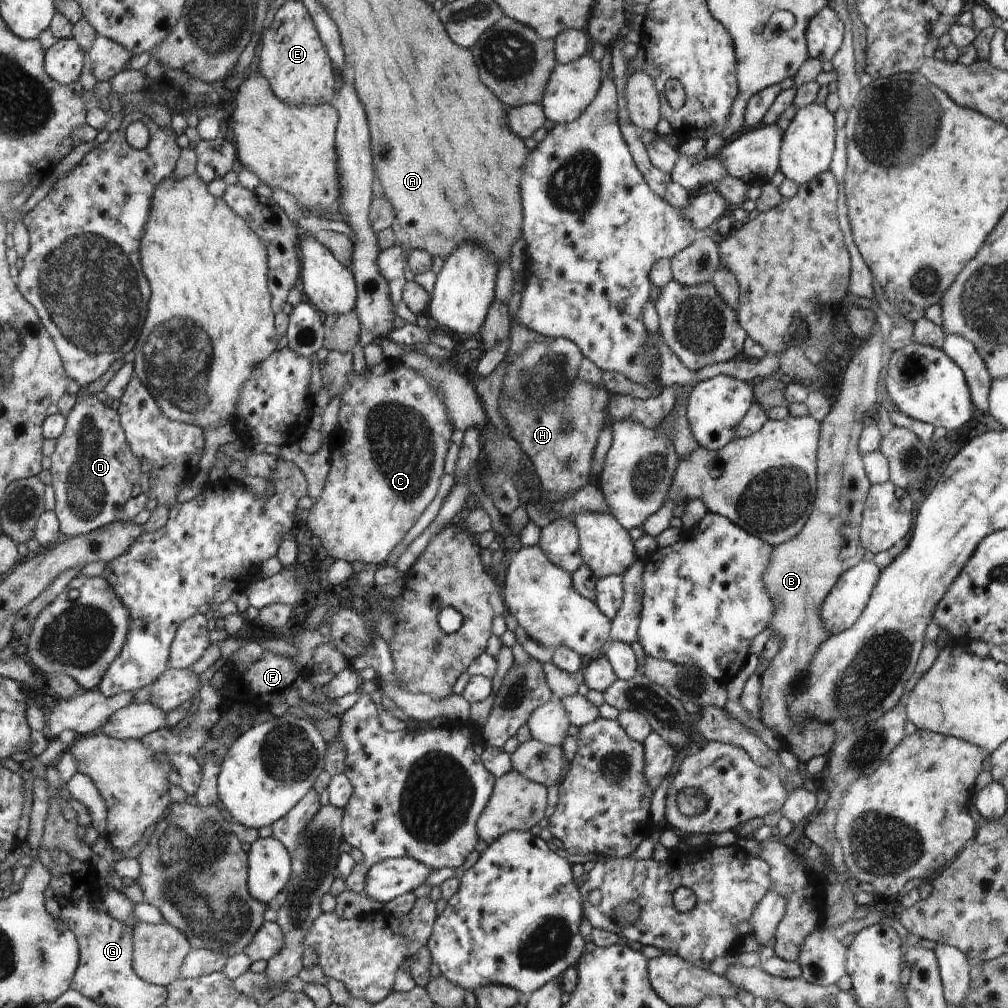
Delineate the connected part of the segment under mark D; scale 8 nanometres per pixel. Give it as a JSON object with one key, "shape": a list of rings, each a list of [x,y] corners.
{"shape":[[[84,386],[78,406],[68,416],[64,434],[52,457],[53,485],[57,494],[56,514],[63,534],[86,536],[109,524],[125,521],[126,505],[142,476],[142,460],[133,450],[121,421],[121,413],[104,405]]]}

